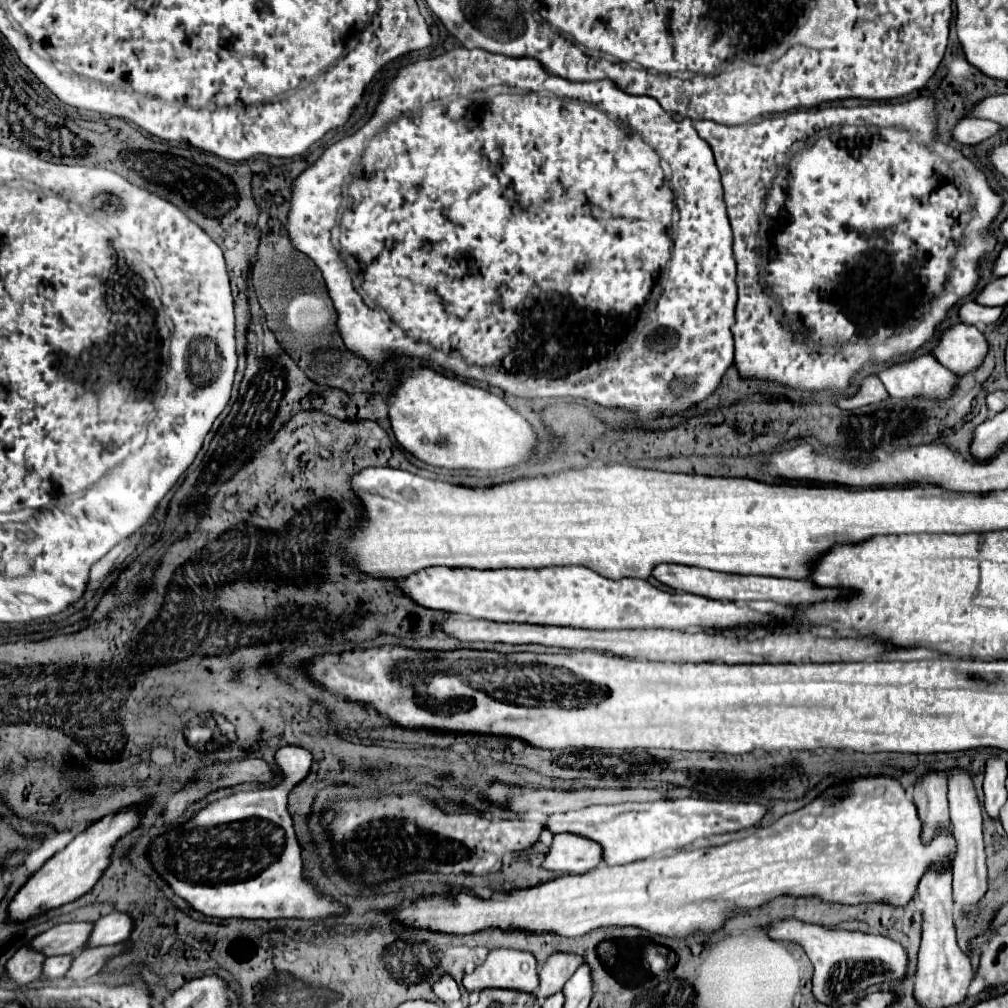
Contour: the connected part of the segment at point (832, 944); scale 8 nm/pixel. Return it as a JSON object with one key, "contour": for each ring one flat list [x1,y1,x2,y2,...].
{"contour":[[785,919,771,925,769,935,773,939,783,941,795,941,799,943,813,967,813,997,829,1007,849,1007,855,999,869,987,877,983,893,983,903,981,907,977,907,951,881,935,867,935,861,931,837,931,837,929,825,929,819,925,809,925,797,919]]}

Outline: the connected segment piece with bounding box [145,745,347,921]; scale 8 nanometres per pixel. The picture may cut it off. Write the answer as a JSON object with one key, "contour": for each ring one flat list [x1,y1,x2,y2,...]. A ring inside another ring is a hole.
{"contour":[[281,747,275,753,275,763,281,773,281,781,273,787,239,791,215,803,209,803,201,811,197,811,189,821,171,825,163,835,159,835,151,847,147,849,147,859,153,869,167,881,175,895,185,899,195,911,217,917,245,917,245,919,327,919,327,917,343,917,347,909,327,893,321,893,303,871,301,845,295,837,293,821,287,811,287,795,293,785,303,779,311,767,313,755,303,747]]}

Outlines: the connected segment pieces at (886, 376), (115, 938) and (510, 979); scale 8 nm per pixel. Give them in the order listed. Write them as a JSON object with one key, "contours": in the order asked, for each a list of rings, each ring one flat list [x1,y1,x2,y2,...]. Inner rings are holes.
{"contours":[[[917,355,909,361,893,363,877,373,891,397,947,397,957,377,939,365,933,355]],[[109,913,93,923,93,931,91,931,89,939,85,941,83,947,73,951,73,955,81,953,83,949,91,949,91,947,117,945,131,935,131,929,133,929,131,919,125,913]],[[495,949,487,955,483,965,479,965,471,975,465,975,463,987,467,991,483,991,491,987,491,989,513,989,513,991,523,991,523,993,535,993,535,989,539,987,537,961,531,953,525,953,525,951]]]}

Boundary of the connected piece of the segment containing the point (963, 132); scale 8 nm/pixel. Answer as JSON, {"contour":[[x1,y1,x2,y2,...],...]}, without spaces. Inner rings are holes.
{"contour":[[961,119,957,121,957,125,949,131,951,139,963,145,975,145,981,143,983,139,989,139,991,135,995,135,1001,129,1001,125,995,125,991,121,983,121,983,119]]}

